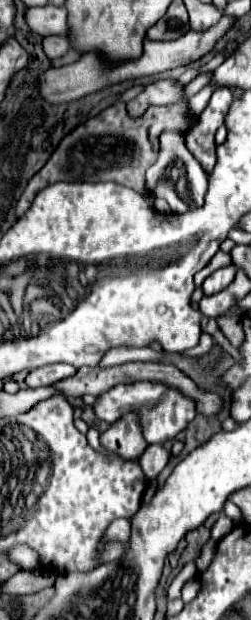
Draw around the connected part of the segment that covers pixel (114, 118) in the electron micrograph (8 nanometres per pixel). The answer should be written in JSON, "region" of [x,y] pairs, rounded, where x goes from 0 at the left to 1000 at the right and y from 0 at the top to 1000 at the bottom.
{"region":[[[454,166],[414,176],[398,185],[351,192],[343,198],[311,202],[287,215],[271,215],[223,244],[199,250],[183,266],[112,292],[88,318],[64,331],[64,350],[80,350],[135,324],[143,311],[223,292],[454,292],[534,308],[590,315],[574,298],[574,273],[622,260],[629,247],[629,221],[661,208],[757,208],[773,195],[733,192],[741,166],[709,169],[653,169],[653,173],[590,173],[566,189],[518,189],[494,166]]]}

